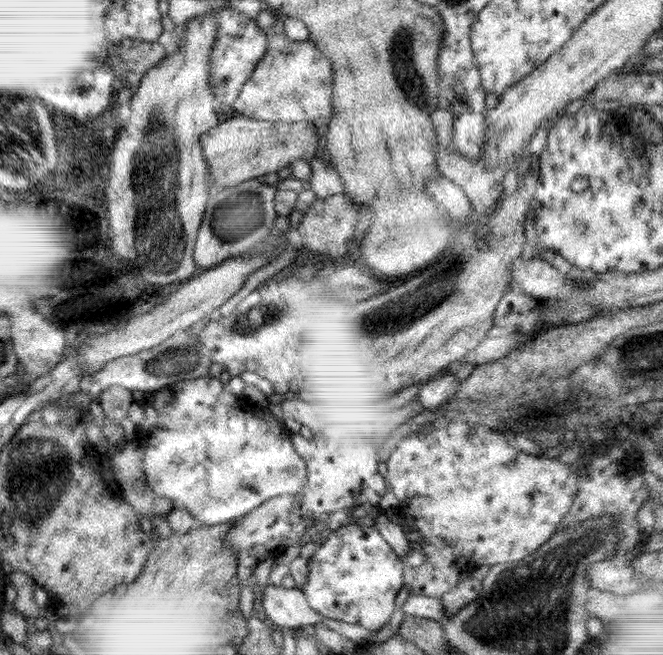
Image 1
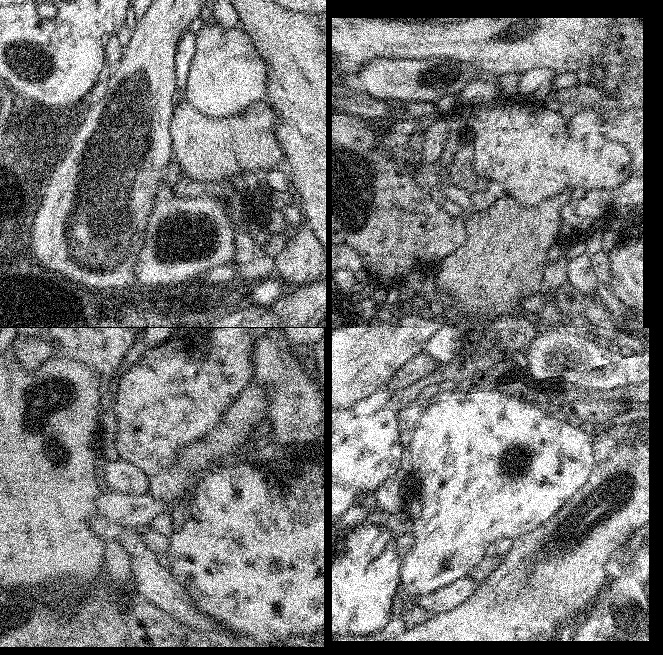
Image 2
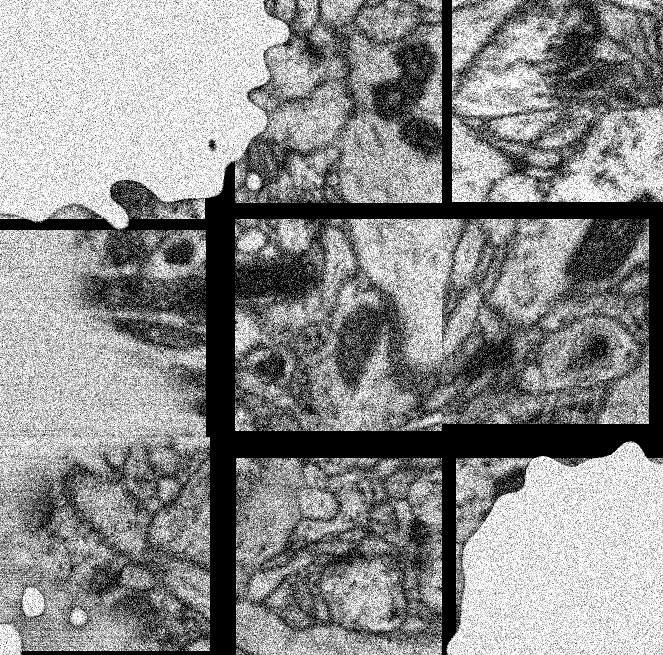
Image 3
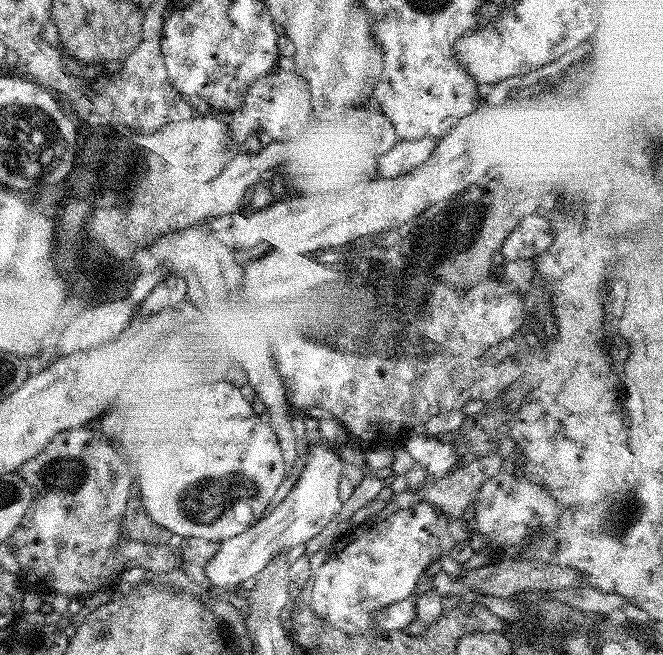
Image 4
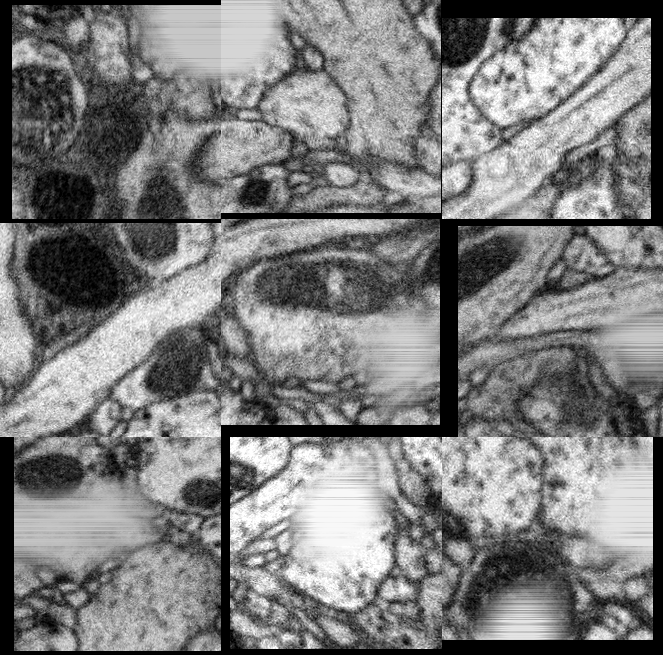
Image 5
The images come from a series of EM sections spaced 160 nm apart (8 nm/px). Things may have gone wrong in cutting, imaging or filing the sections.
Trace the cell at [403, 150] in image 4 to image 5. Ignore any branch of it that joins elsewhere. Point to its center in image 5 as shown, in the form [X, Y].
[454, 179]

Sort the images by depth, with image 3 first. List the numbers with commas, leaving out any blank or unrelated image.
3, 2, 1, 5, 4

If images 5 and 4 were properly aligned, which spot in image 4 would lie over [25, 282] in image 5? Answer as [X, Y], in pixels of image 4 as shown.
[48, 274]

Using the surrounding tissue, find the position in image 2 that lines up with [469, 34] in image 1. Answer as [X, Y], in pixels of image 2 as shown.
[106, 396]

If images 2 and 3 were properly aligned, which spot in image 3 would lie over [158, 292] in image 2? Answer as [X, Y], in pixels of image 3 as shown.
[187, 284]

